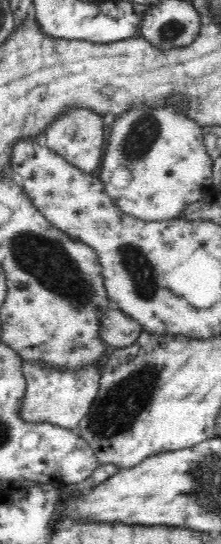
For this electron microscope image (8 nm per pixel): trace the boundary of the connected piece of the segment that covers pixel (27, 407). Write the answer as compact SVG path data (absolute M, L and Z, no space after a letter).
M24 361L23 375L26 378L27 389L20 406L20 418L26 422L47 422L54 427L76 430L99 393L102 370L96 365L79 371L60 370L44 366L38 361Z

